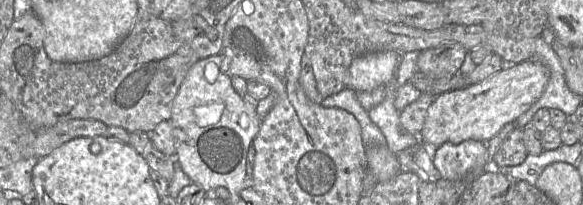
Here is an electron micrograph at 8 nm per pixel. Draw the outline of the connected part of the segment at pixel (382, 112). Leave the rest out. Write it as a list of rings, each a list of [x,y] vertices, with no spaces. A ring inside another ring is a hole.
[[[397,75],[386,85],[386,95],[384,100],[369,111],[370,119],[384,134],[387,146],[393,153],[399,153],[408,147],[416,146],[420,141],[420,136],[409,133],[401,124],[400,112],[395,108]]]

